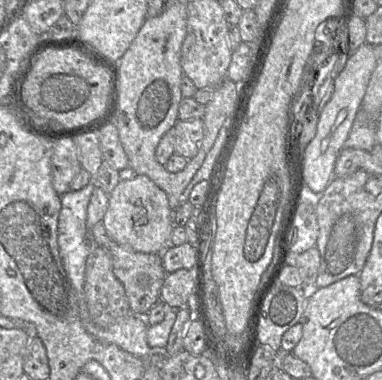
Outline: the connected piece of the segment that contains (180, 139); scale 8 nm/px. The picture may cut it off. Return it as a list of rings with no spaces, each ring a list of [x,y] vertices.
[[[203,118],[179,120],[173,126],[175,153],[187,160],[192,159],[200,148],[204,135]]]

